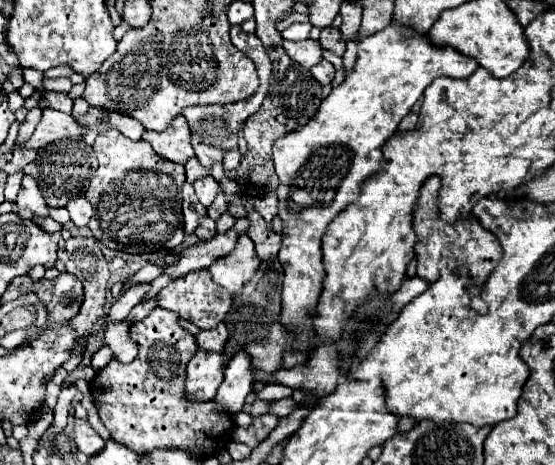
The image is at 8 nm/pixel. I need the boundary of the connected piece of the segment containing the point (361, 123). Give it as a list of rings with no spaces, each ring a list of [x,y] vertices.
[[[390,23],[386,29],[358,43],[358,57],[346,79],[322,101],[306,127],[292,131],[274,143],[274,167],[278,175],[278,217],[282,219],[282,247],[278,261],[284,269],[282,321],[292,337],[310,341],[314,305],[322,291],[322,235],[326,225],[354,201],[362,181],[378,171],[382,145],[398,129],[404,115],[424,95],[436,77],[466,79],[478,63],[446,47],[434,47],[426,35]]]

